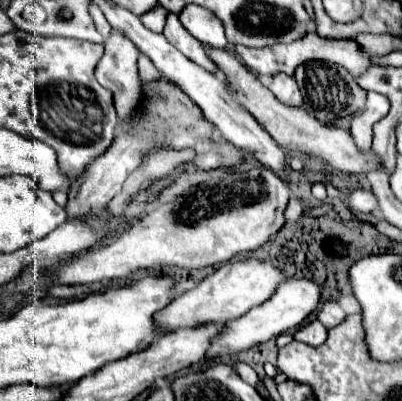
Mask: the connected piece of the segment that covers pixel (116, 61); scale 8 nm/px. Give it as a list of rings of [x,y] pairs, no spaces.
[[[113,31],[111,37],[105,41],[105,53],[95,69],[97,81],[101,81],[101,85],[113,93],[115,109],[121,121],[129,121],[129,117],[135,117],[137,107],[141,103],[141,79],[137,73],[137,57],[139,49],[133,45],[133,41],[129,41],[123,33]]]

